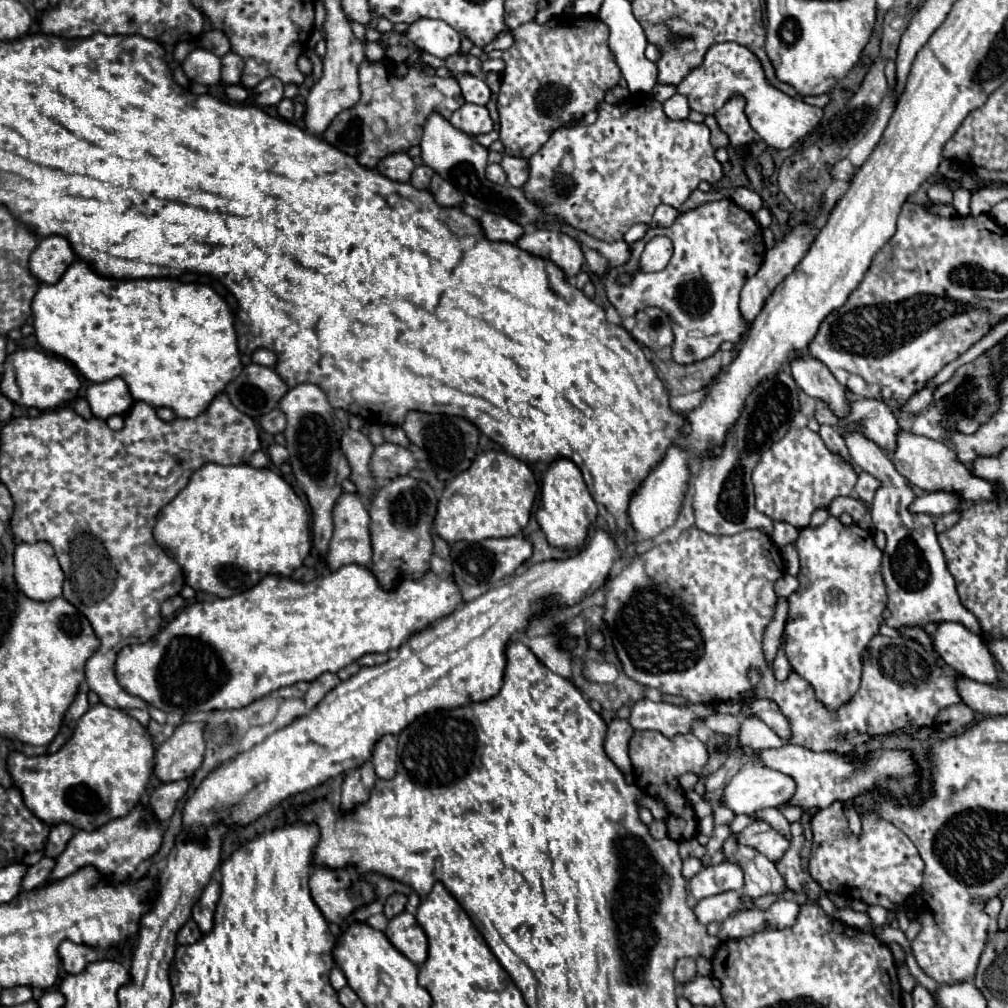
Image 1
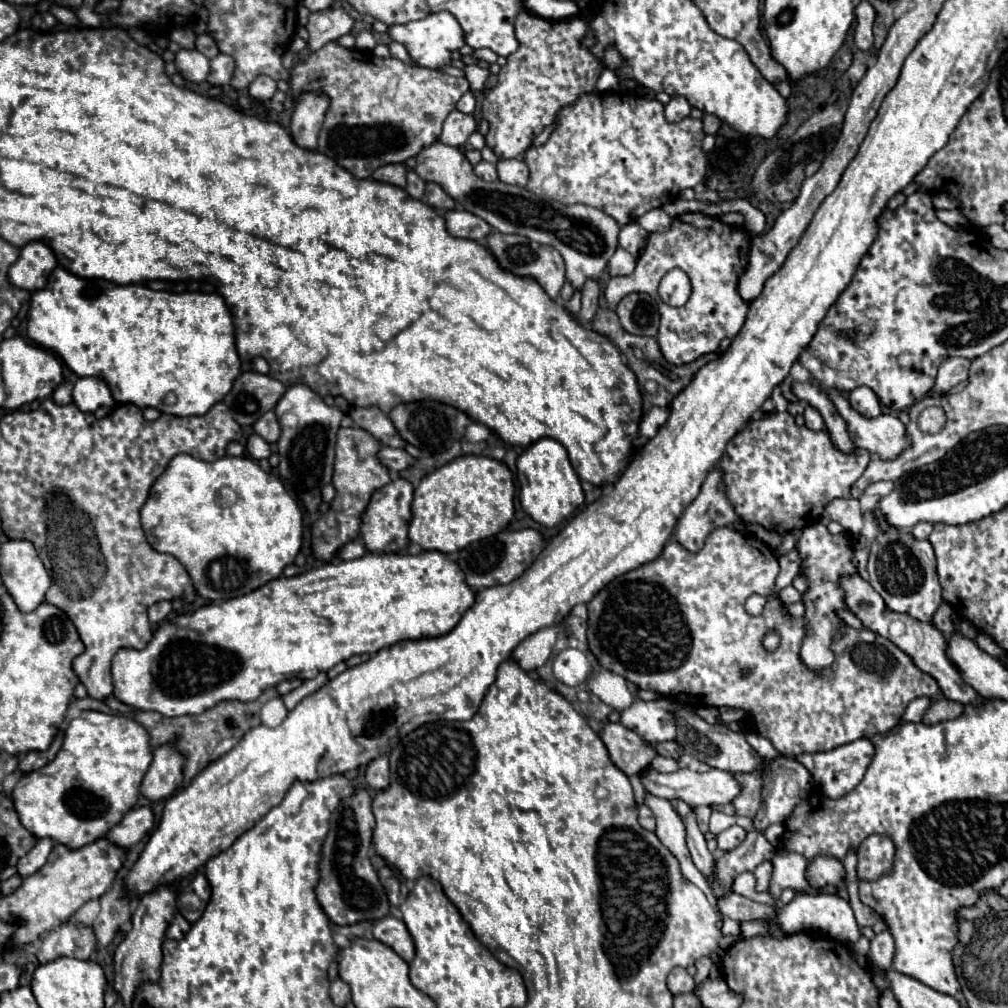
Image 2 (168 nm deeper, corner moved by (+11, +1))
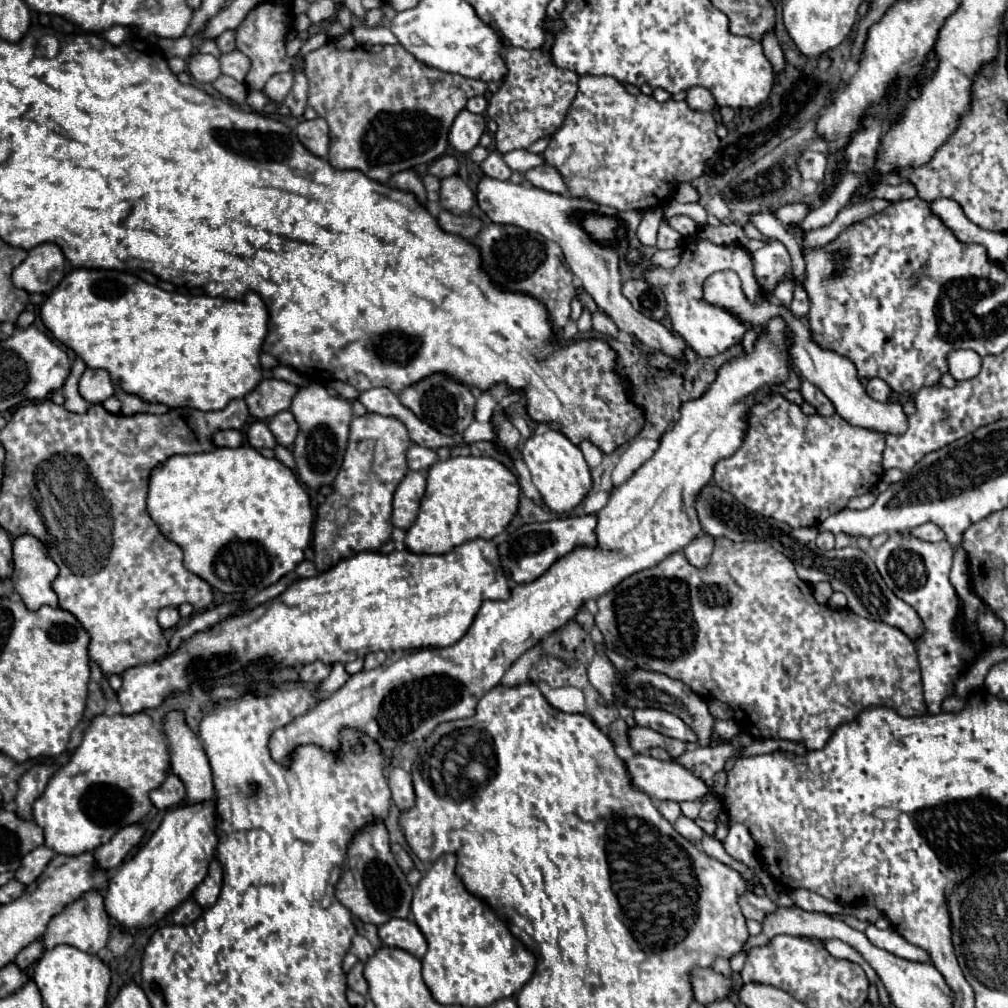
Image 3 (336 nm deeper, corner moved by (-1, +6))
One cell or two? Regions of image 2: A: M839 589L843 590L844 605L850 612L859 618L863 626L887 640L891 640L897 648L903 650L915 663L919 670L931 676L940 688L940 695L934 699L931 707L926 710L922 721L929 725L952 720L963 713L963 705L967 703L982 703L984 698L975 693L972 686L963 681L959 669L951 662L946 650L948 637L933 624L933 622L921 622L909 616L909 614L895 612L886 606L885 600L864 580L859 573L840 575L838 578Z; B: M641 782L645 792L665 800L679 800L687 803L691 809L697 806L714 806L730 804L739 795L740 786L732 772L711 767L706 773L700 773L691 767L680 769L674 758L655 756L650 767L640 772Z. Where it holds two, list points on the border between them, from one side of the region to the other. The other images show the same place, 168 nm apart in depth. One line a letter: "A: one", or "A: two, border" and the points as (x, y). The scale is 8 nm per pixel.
A: two, border (940, 694), (952, 699), (964, 704)
B: two, border (650, 767), (652, 766), (658, 771), (664, 772), (679, 769)

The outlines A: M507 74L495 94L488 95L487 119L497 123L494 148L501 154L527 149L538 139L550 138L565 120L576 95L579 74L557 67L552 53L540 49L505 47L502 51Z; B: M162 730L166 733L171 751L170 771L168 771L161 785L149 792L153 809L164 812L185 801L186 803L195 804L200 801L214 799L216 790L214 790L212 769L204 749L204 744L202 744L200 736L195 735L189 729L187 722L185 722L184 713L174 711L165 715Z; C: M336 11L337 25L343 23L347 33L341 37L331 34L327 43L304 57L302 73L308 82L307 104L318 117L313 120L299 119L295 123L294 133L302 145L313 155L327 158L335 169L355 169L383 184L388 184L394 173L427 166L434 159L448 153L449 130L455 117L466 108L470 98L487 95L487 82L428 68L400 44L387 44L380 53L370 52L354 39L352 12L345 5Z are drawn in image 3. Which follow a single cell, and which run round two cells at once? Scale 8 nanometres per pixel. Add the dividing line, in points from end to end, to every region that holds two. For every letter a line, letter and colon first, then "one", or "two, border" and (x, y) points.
A: one
B: two, border (170, 770), (183, 783), (185, 787), (185, 800)
C: two, border (318, 116), (326, 122), (328, 128), (329, 142), (326, 157)

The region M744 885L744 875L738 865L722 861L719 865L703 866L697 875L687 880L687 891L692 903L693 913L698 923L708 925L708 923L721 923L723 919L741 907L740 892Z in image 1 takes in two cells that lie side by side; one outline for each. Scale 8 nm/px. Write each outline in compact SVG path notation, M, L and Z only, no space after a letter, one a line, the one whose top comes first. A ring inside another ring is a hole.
M724 860L719 865L703 866L697 875L687 880L687 891L690 900L697 901L731 890L740 893L743 885L744 875L740 867Z
M726 891L719 895L712 895L692 903L693 913L698 923L721 923L723 919L741 907L740 893L737 891Z

